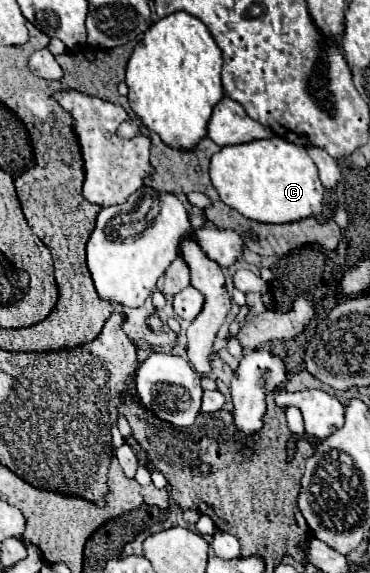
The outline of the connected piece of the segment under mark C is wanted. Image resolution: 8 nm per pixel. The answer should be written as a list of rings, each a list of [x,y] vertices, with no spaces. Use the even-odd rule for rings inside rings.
[[[284,138],[224,146],[212,156],[209,176],[224,204],[256,222],[286,224],[322,212],[324,188],[316,164],[304,146],[296,146]]]

